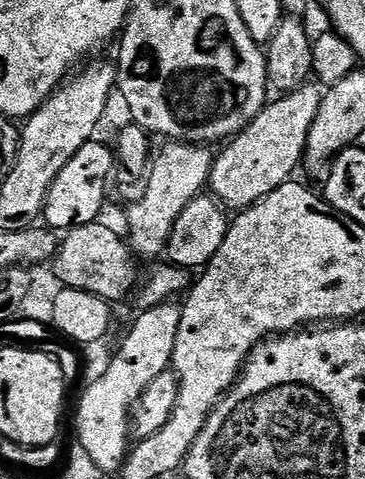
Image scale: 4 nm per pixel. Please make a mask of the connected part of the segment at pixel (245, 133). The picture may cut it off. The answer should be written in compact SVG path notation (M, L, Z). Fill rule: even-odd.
M308 84L302 86L300 90L295 90L292 94L276 97L276 102L275 99L268 101L263 111L241 133L230 139L220 149L224 149L220 154L216 153L214 155L211 164L209 190L228 211L242 212L255 202L260 202L269 192L273 192L281 184L289 181L294 175L291 173L298 168L299 162L301 166L307 152L309 128L313 124L313 120L317 120L317 112L323 99L320 87L318 85L315 85L315 87L314 85Z

